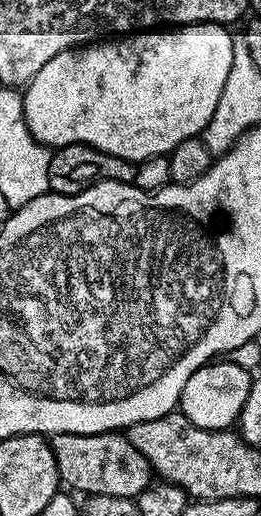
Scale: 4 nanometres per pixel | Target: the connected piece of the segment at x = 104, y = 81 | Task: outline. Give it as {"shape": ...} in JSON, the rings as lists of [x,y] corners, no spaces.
{"shape":[[[215,25],[157,27],[152,31],[134,31],[128,35],[114,36],[112,39],[98,39],[88,45],[78,45],[76,49],[64,49],[59,55],[55,55],[55,59],[43,63],[43,67],[39,67],[37,74],[24,86],[23,111],[27,127],[35,140],[50,147],[90,145],[107,155],[119,155],[119,159],[127,159],[134,163],[166,156],[172,149],[179,147],[179,143],[198,136],[202,128],[211,123],[211,115],[215,115],[215,107],[219,103],[219,93],[223,91],[223,86],[227,83],[227,74],[231,72],[234,34],[229,32],[228,28]]]}

